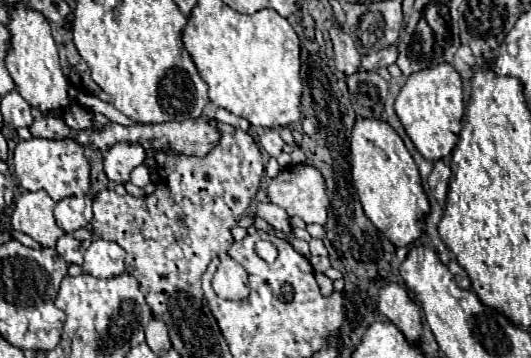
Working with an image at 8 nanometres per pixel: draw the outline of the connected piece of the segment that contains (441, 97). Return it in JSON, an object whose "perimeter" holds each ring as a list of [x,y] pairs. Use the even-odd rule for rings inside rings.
{"perimeter":[[[449,63],[411,73],[395,99],[395,113],[403,123],[409,139],[427,161],[435,163],[449,157],[451,151],[457,147],[461,119],[465,113],[463,83],[459,73]]]}

